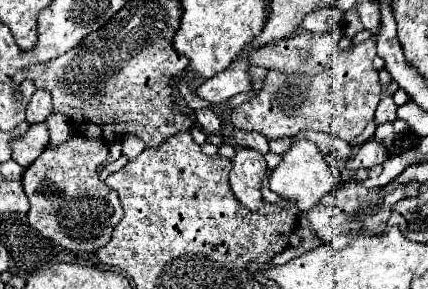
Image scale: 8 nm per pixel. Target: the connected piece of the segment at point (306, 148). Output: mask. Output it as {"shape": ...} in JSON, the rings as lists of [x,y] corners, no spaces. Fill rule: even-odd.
{"shape":[[[310,139],[296,141],[290,147],[290,151],[282,155],[282,163],[272,171],[270,177],[270,189],[280,197],[294,201],[300,211],[308,211],[310,207],[314,207],[338,183],[340,183],[340,173],[324,159],[320,149]]]}

